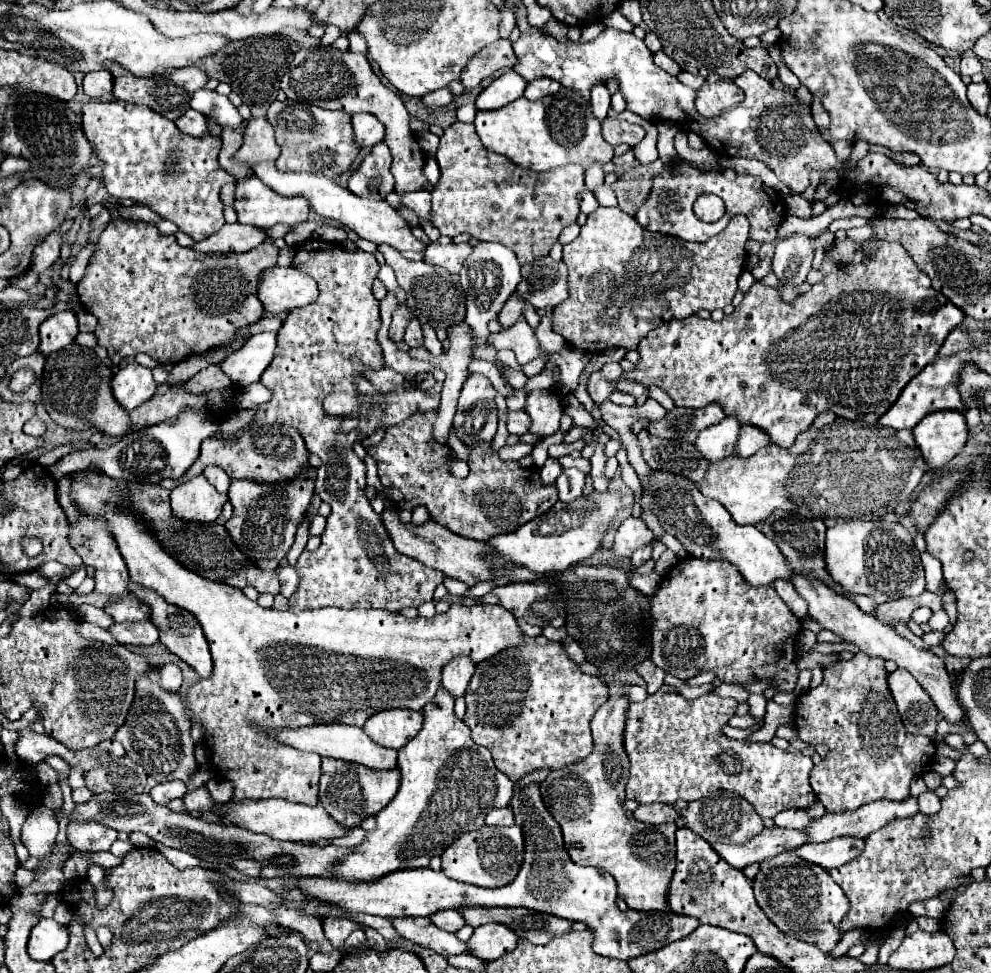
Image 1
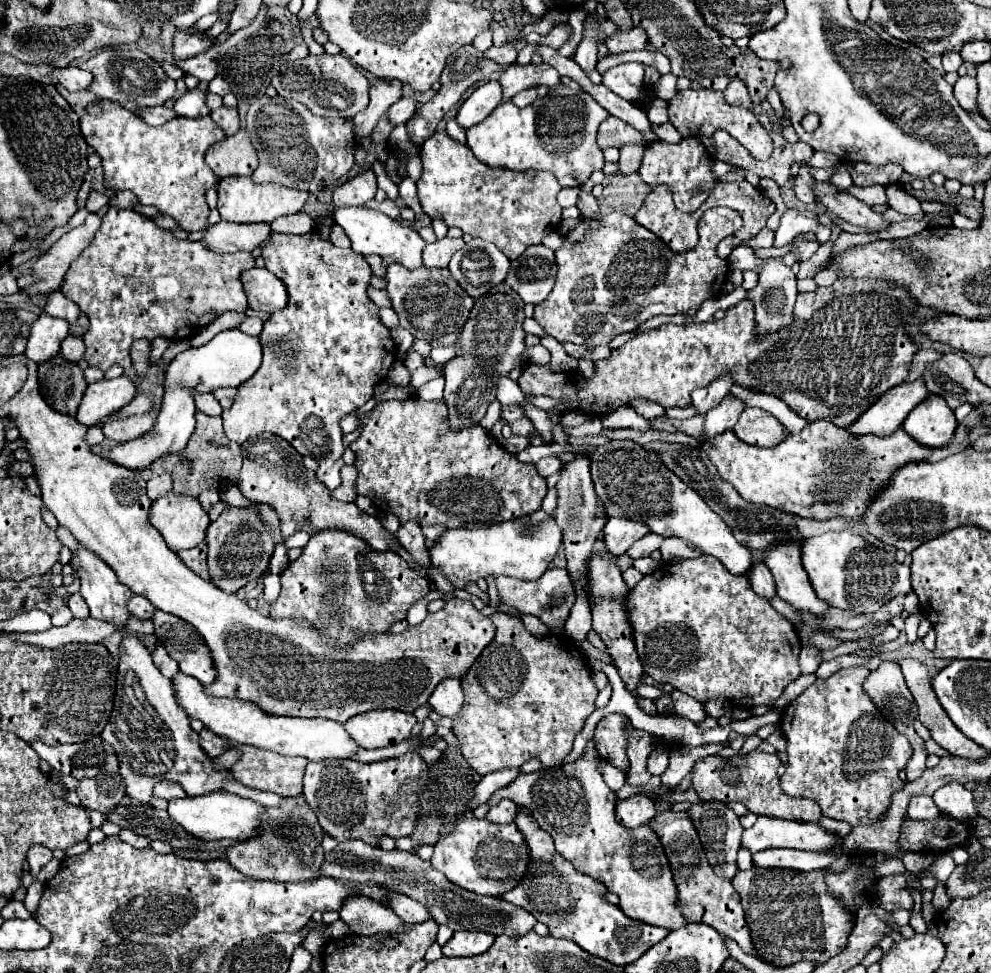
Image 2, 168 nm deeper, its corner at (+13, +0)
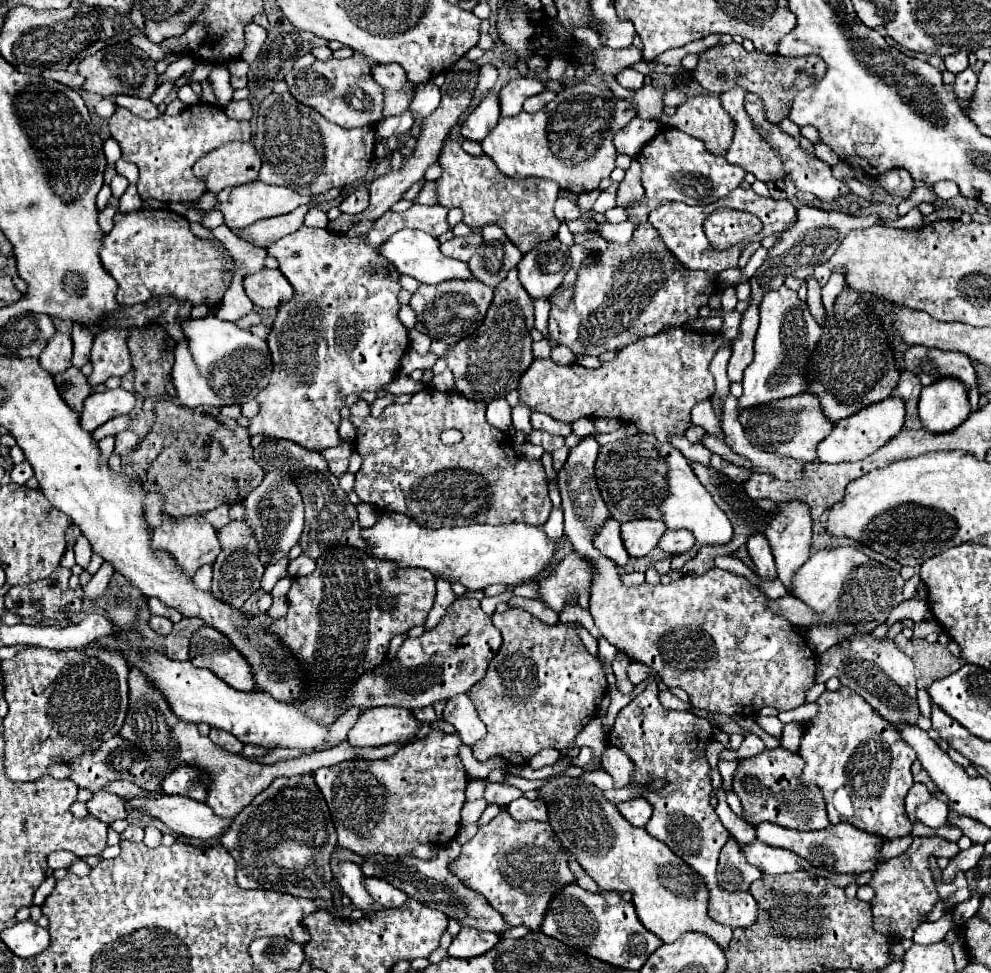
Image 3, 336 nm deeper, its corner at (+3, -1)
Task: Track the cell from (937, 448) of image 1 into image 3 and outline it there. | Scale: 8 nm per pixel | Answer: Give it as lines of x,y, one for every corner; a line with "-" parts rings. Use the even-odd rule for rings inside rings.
943,379
943,383
933,383
931,387
923,387
921,399
919,399
919,419
923,429
931,433
949,433
955,427
959,427
971,413
967,391
955,383
955,379

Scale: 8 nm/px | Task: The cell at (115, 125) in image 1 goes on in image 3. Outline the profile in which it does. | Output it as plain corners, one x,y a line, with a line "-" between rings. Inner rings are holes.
197,103
185,107
179,115
161,115
157,119
141,119
131,111
117,107
115,115
109,119
109,133
121,145
121,159
135,163
139,167
139,197
157,199
163,203
171,201
199,201
207,191
205,183
193,175
193,165
205,153
221,147
229,141
249,141
249,123
239,123
227,119
225,111
217,105

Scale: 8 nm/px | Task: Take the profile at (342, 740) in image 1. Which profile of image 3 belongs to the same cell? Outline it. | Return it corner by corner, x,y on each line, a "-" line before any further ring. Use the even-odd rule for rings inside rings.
113,635
103,637
97,643
99,647
113,647
123,651
125,659
129,663
139,663
143,667
143,673
167,695
167,701
171,703
171,709
175,715
183,721
191,723
207,723
211,727
223,729
231,735
235,735
241,743
251,743
259,745
265,749
275,749
275,747
293,747
303,753
313,753
313,751
325,751
329,749
327,737
329,737
329,725
323,725
311,717
307,717
301,709
295,705
285,705
267,693
243,693
227,683
223,683
219,677
215,677
209,669
197,669
189,661
171,661
167,659
161,651
147,651
147,655
139,655
135,651
127,651
127,645
117,641

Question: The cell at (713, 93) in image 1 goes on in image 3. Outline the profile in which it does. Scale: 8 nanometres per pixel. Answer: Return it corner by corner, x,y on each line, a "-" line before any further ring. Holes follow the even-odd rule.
695,95
677,107
673,117
663,115
663,121
691,137
701,139
709,151
725,155
731,145
735,121
723,109
715,95

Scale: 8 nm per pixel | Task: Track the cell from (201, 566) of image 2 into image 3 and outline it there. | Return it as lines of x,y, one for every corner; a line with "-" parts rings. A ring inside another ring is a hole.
203,565
197,573
195,573
195,577
193,577
193,581
195,581
195,585
199,587
199,589
209,589
211,587
211,565

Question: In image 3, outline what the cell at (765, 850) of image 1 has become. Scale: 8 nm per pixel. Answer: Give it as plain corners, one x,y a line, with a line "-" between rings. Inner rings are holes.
759,823
755,831
761,843
771,845
771,847
789,849
801,855
803,859
807,859
813,867
833,869
835,873
863,873
863,871
875,869
877,853
881,847
881,839
877,839
871,833
859,831
857,827
851,827
849,823
829,825
827,829
819,829
819,831
795,831
789,827
775,825
775,823

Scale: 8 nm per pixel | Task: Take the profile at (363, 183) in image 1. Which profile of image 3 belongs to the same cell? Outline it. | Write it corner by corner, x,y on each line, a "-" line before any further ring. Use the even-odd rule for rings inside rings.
359,187
355,189
351,195
347,195
343,199
343,203
339,205
339,209
343,213
351,213
351,215
357,215
357,213
363,213
365,209
369,207
369,189
367,187

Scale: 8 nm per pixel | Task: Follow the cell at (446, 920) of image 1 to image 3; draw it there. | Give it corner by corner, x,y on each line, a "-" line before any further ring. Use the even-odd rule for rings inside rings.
365,879
365,883
367,883
367,891
371,891
371,897
387,909
405,907
409,901
407,893
399,891
397,887
391,887
389,883
383,883
381,879

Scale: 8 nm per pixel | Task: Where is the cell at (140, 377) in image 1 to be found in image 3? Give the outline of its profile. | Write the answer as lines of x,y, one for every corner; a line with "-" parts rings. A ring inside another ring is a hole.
123,387
105,389
103,393
91,393
81,413
81,427
87,431
95,431
109,419
123,413
131,413
133,407
135,395

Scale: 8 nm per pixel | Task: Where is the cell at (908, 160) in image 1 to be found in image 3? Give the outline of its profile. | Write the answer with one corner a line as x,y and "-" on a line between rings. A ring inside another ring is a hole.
889,169
877,175
877,179
873,177
871,183
883,187
889,195
899,195
899,197
909,197
909,193
915,188
915,181
905,169

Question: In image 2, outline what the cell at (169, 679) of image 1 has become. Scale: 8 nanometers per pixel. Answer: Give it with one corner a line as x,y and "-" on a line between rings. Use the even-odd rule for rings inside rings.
157,642
157,648
151,652
151,656
153,656
155,666
159,668
159,672
161,672
165,678
173,678
173,676
177,674
179,666
177,666
177,662
167,654
167,650
163,648
161,642

